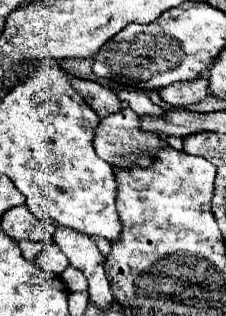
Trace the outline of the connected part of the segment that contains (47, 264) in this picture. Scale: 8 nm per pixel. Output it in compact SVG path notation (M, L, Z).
M53 242L53 244L43 246L43 250L39 252L39 258L37 258L37 264L51 276L61 276L63 270L69 266L69 260L67 260L67 256L63 256L61 248Z

